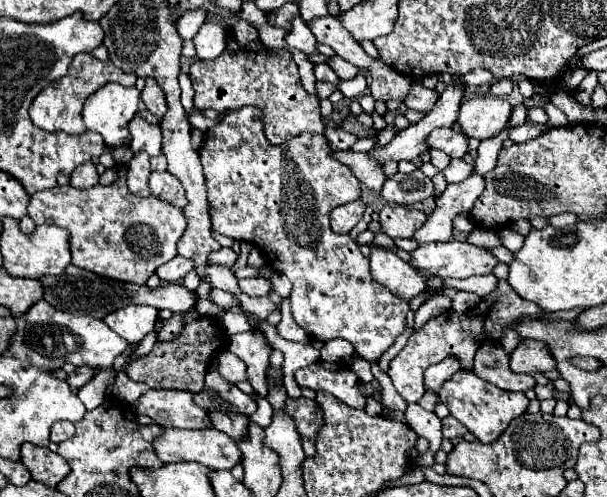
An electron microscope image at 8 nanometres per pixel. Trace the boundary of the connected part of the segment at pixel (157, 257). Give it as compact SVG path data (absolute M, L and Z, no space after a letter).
M127 166L117 168L117 178L109 186L93 186L87 190L77 190L73 186L63 188L51 188L45 192L35 192L35 196L29 198L27 214L35 224L55 224L69 232L69 244L71 244L71 264L91 270L99 276L119 280L119 282L133 282L133 284L145 284L149 276L165 262L177 256L177 240L183 236L187 220L183 212L167 202L159 202L155 196L139 198L129 192L127 188Z

